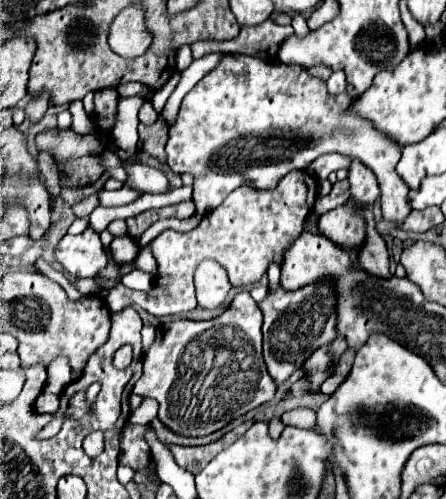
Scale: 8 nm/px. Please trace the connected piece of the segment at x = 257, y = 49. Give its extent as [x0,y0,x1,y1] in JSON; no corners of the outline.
[192,19,294,59]

